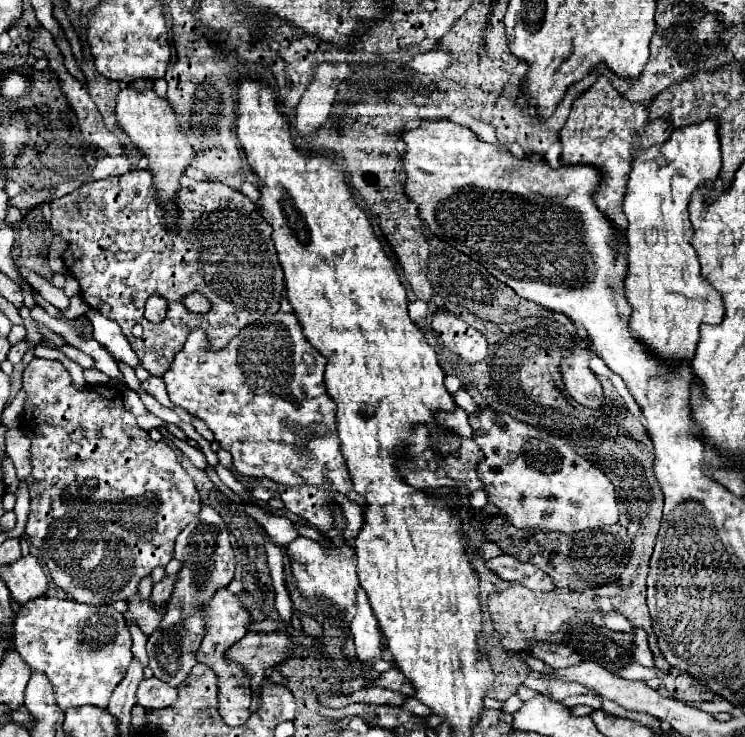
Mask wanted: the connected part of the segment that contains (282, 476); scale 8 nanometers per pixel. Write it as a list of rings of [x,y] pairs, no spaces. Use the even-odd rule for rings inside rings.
[[[276,312],[242,328],[242,332],[218,352],[208,348],[208,338],[202,330],[190,332],[184,348],[176,354],[172,368],[166,372],[164,382],[166,388],[170,386],[170,400],[176,406],[208,424],[220,446],[232,454],[238,474],[270,478],[284,486],[310,484],[334,488],[346,494],[350,476],[340,456],[340,438],[336,436],[334,418],[336,404],[324,388],[324,366],[326,358],[304,338],[296,316]]]

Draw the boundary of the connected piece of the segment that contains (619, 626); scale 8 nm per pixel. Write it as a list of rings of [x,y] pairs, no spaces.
[[[612,610],[602,614],[602,622],[608,630],[614,630],[614,632],[634,632],[634,624],[630,624],[630,620],[626,620],[622,614],[616,614]]]

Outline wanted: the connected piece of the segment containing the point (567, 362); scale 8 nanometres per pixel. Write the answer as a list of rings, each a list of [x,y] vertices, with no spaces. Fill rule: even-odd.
[[[576,342],[574,352],[562,360],[562,376],[570,396],[588,408],[600,408],[604,402],[602,386],[588,366],[588,352],[582,342]]]

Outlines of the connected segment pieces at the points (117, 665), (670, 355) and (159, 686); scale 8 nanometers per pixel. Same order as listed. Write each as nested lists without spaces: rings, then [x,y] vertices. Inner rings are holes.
[[[42,596],[26,602],[14,618],[14,648],[24,658],[24,662],[30,664],[30,668],[36,668],[38,672],[44,672],[48,676],[62,710],[84,704],[106,708],[112,690],[120,684],[132,660],[130,646],[132,638],[126,628],[126,620],[112,606],[88,606],[70,598],[60,600]]]
[[[708,118],[700,124],[690,124],[690,128],[674,128],[674,132],[670,134],[670,138],[662,144],[654,144],[650,148],[632,148],[632,154],[634,154],[634,160],[632,160],[632,172],[630,172],[630,178],[628,178],[628,188],[626,188],[626,196],[624,196],[624,212],[628,216],[628,228],[626,228],[626,234],[628,234],[628,244],[630,244],[630,252],[628,252],[628,276],[626,276],[626,296],[628,296],[628,302],[632,306],[632,318],[630,318],[630,324],[632,324],[632,336],[640,338],[644,344],[648,344],[648,348],[652,352],[656,352],[658,356],[666,358],[666,360],[690,360],[694,356],[694,350],[696,350],[696,344],[698,344],[698,326],[702,322],[706,324],[720,324],[722,318],[724,318],[724,304],[722,304],[722,296],[718,290],[712,288],[712,284],[708,284],[708,280],[702,276],[700,272],[700,262],[698,262],[698,256],[696,256],[696,248],[692,248],[692,236],[694,236],[694,230],[692,230],[692,224],[690,224],[690,218],[688,218],[688,202],[690,202],[690,196],[696,188],[700,186],[714,186],[716,178],[718,178],[718,170],[720,170],[720,164],[722,164],[722,152],[720,152],[720,140],[718,140],[718,124],[716,120]]]
[[[144,678],[136,690],[136,700],[144,708],[166,708],[176,700],[176,688],[158,678]]]

